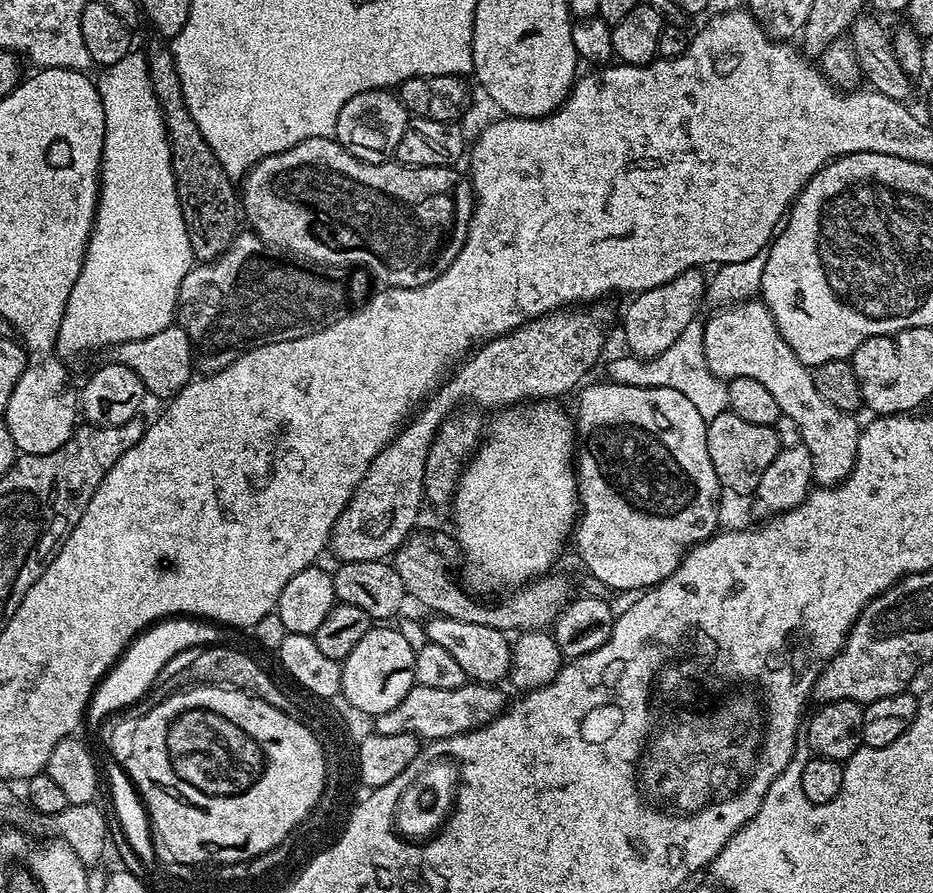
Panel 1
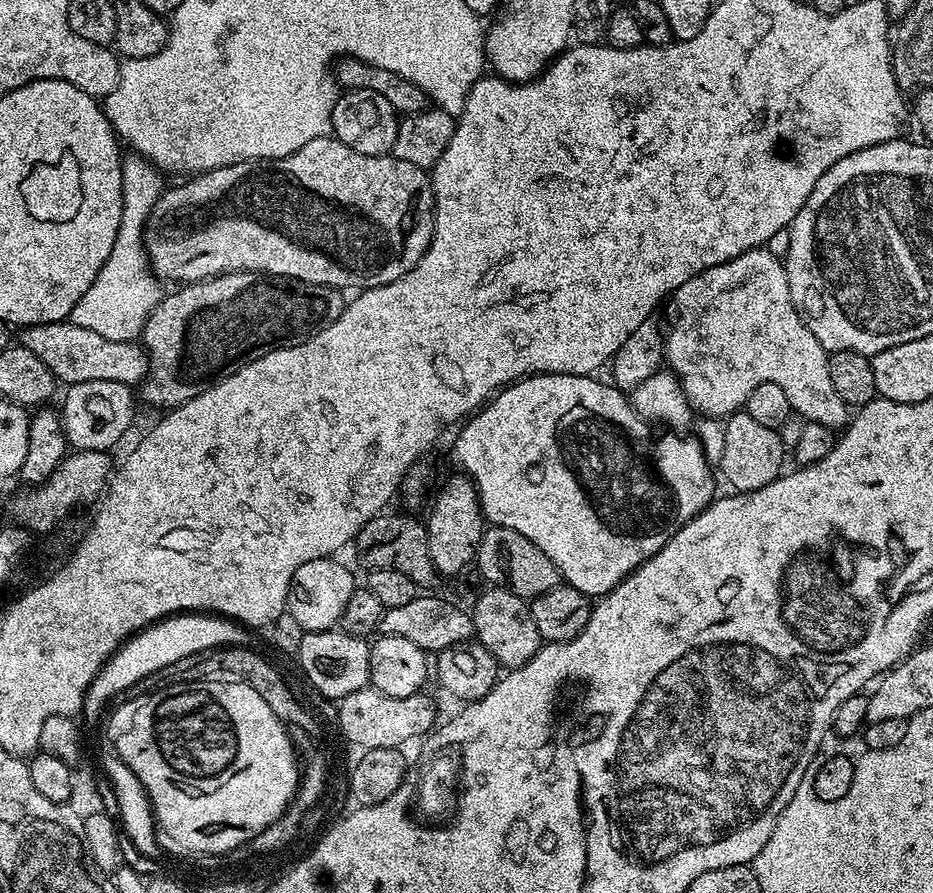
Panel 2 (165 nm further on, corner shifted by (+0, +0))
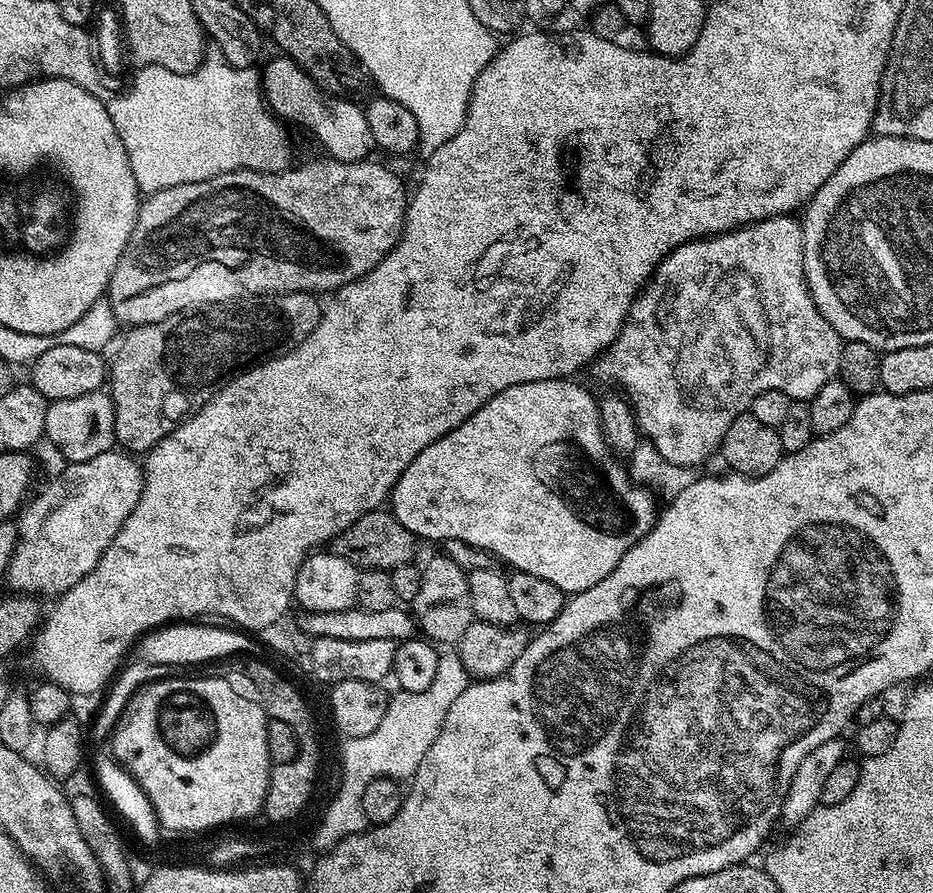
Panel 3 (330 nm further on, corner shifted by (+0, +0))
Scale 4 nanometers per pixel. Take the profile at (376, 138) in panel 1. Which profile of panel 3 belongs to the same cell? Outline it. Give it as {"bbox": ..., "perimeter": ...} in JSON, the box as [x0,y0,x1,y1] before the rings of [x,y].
{"bbox":[262,54,374,160],"perimeter":[[[283,54],[277,55],[277,60],[272,60],[262,69],[262,87],[264,101],[268,108],[281,121],[289,122],[293,120],[296,124],[301,124],[322,147],[325,148],[327,155],[333,160],[366,160],[373,155],[374,145],[370,134],[370,125],[366,122],[366,114],[363,107],[358,103],[351,104],[351,99],[345,98],[340,94],[333,94],[320,85],[315,84],[299,66],[294,63],[292,57]]]}

